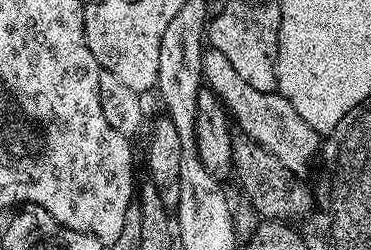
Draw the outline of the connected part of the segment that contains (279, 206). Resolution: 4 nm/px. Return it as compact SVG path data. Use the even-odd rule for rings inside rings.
M232 135L233 142L233 176L239 179L243 192L247 195L250 211L263 220L281 220L299 222L312 211L313 192L303 185L300 177L294 176L278 158L273 158L269 150L257 146L248 136Z

